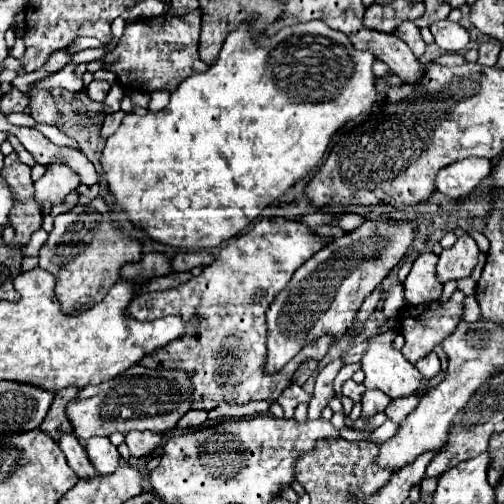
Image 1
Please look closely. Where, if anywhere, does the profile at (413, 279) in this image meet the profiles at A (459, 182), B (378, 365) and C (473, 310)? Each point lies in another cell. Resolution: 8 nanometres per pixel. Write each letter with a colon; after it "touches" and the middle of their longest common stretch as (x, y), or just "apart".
A: apart
B: apart
C: apart

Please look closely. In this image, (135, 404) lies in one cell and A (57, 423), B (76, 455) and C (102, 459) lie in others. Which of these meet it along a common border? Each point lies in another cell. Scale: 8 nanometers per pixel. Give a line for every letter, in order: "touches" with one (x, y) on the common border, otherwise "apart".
A: touches (66, 412)
B: touches (77, 437)
C: touches (94, 436)

